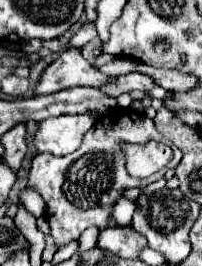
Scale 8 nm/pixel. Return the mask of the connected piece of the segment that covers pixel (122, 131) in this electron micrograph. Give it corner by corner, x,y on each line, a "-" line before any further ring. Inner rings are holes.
115,109
101,119
97,119
95,127
85,133
83,143
77,151
57,157
49,153
35,155
31,161
29,169
29,187
37,187
41,197
45,199
45,215
47,223
51,227
51,235
55,243
61,247
69,243
71,239
79,239
79,235
89,227
95,225
97,229
105,227
117,227
117,223
109,223
113,219
111,209
121,197
121,193
129,187
147,187
164,177
169,169
175,169
183,157
183,153
177,147
171,145
173,159
169,165
164,167
164,171
151,175
149,178
133,178
125,171
125,157
121,155
121,143
139,143
139,141
157,141
155,123
145,117
139,111
133,109

